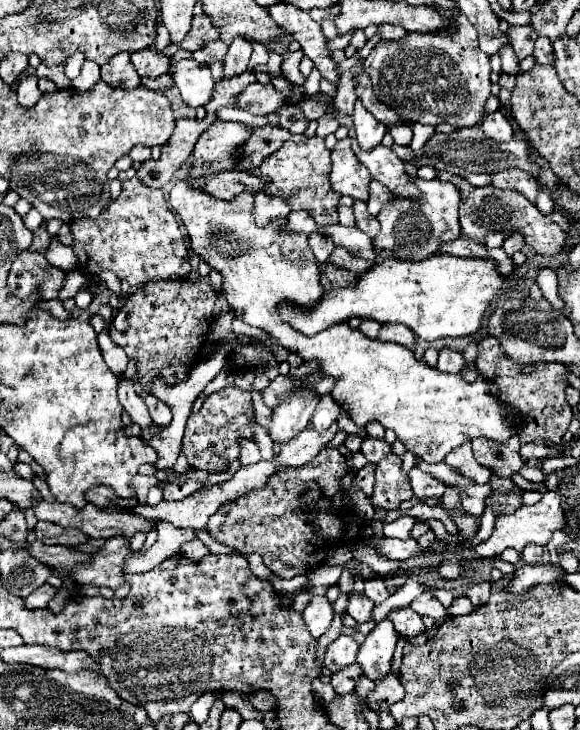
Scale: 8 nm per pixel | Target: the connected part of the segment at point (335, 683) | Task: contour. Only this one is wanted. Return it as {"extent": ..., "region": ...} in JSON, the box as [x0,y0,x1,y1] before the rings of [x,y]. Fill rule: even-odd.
{"extent":[330,662,362,696],"region":[[[354,662],[350,668],[346,668],[346,670],[338,672],[338,674],[332,674],[330,684],[336,690],[336,694],[346,696],[346,694],[350,694],[354,690],[354,684],[360,678],[360,674],[362,674],[362,668],[358,668],[358,664]]]}

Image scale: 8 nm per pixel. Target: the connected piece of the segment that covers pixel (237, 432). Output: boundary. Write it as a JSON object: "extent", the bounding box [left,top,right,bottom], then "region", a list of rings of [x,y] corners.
{"extent":[182,386,256,474],"region":[[[226,386],[214,394],[210,394],[206,398],[206,402],[202,404],[202,408],[198,412],[192,412],[186,424],[186,432],[184,432],[184,442],[182,442],[182,452],[188,458],[188,464],[192,468],[198,470],[206,470],[210,474],[220,474],[226,470],[228,464],[232,464],[234,460],[238,460],[240,454],[240,440],[252,440],[254,442],[254,428],[256,428],[256,420],[254,420],[254,406],[252,406],[252,396],[248,392],[238,390],[236,386]]]}

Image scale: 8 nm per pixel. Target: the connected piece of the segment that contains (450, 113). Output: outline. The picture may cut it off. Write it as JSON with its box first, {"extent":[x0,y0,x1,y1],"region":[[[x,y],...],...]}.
{"extent":[364,8,490,130],"region":[[[452,8],[452,24],[434,32],[408,32],[402,40],[378,42],[364,60],[374,94],[398,116],[410,122],[448,122],[456,130],[482,122],[484,104],[490,96],[490,60],[478,48],[472,24],[458,8]]]}

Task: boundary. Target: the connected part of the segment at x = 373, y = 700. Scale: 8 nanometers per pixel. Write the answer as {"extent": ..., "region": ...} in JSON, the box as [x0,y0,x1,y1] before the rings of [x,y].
{"extent":[368,670,404,712],"region":[[[390,670],[384,678],[374,680],[374,690],[368,692],[368,704],[374,712],[386,712],[394,702],[402,700],[404,696],[404,686],[400,682],[400,676]]]}

